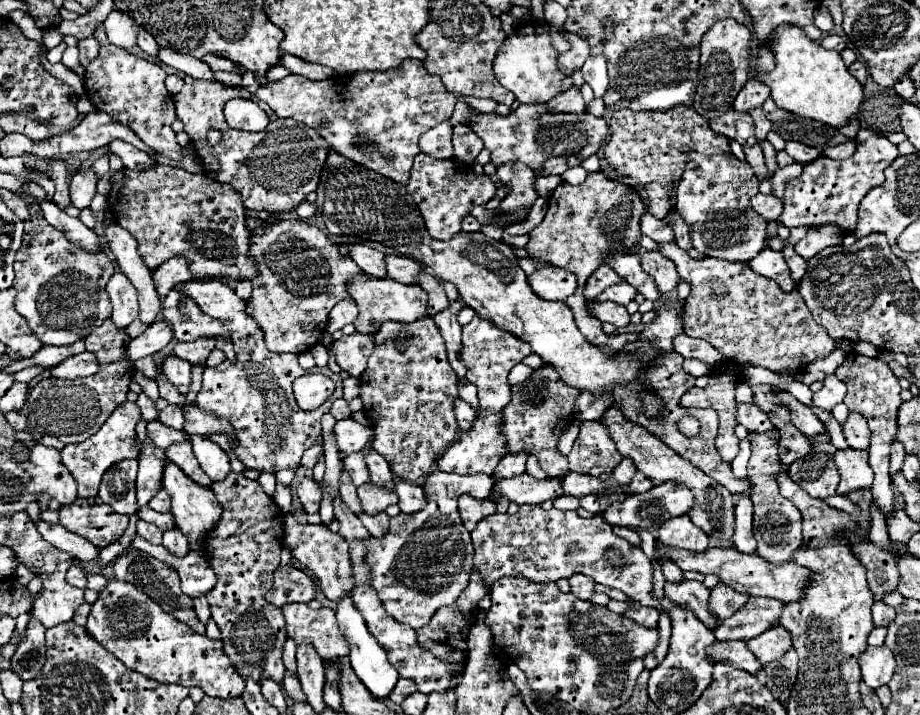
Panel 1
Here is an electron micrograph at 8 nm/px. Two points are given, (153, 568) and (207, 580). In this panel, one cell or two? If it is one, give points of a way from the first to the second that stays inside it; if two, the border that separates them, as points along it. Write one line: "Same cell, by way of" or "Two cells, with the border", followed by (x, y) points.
Two cells, with the border (132, 546), (155, 556), (155, 559), (164, 561), (171, 565), (173, 569), (176, 569), (180, 577), (181, 589), (185, 595), (192, 597), (192, 599)

